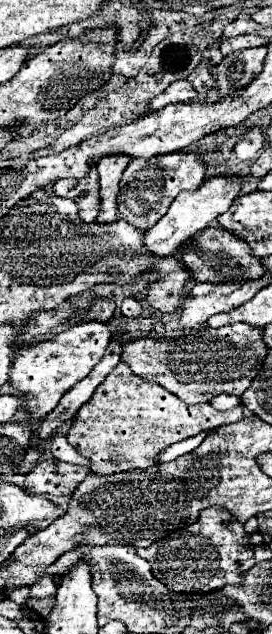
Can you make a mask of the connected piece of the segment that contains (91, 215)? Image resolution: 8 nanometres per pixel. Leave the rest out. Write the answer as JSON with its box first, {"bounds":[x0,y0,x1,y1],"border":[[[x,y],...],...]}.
{"bounds":[53,164,101,222],"border":[[[97,164],[89,168],[89,176],[85,176],[85,180],[57,180],[53,188],[57,196],[71,198],[79,204],[79,216],[83,222],[95,222],[101,210]]]}

